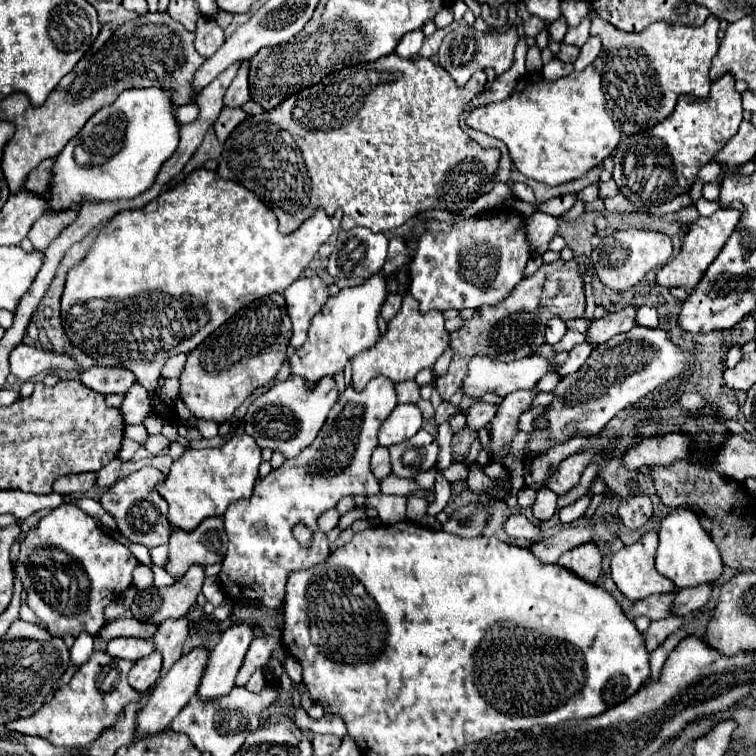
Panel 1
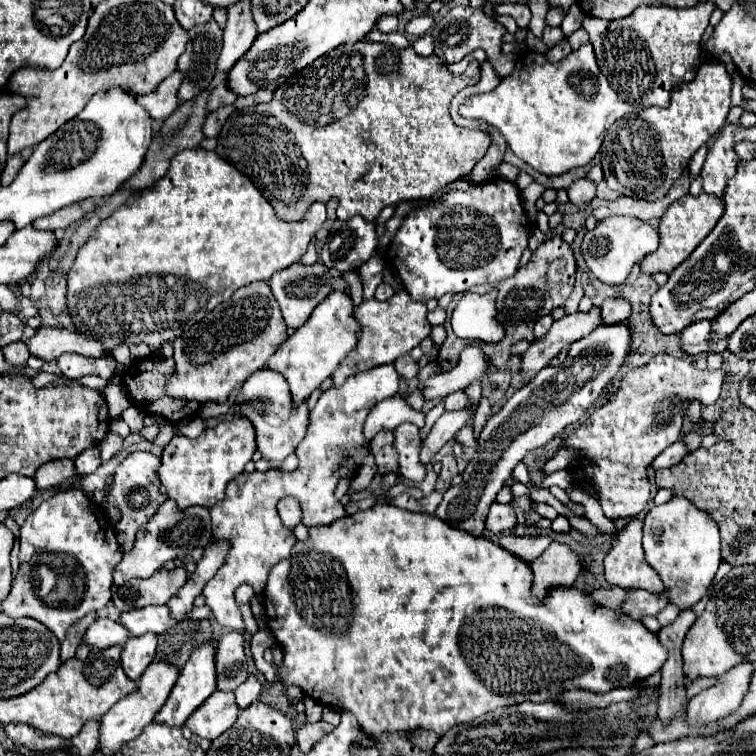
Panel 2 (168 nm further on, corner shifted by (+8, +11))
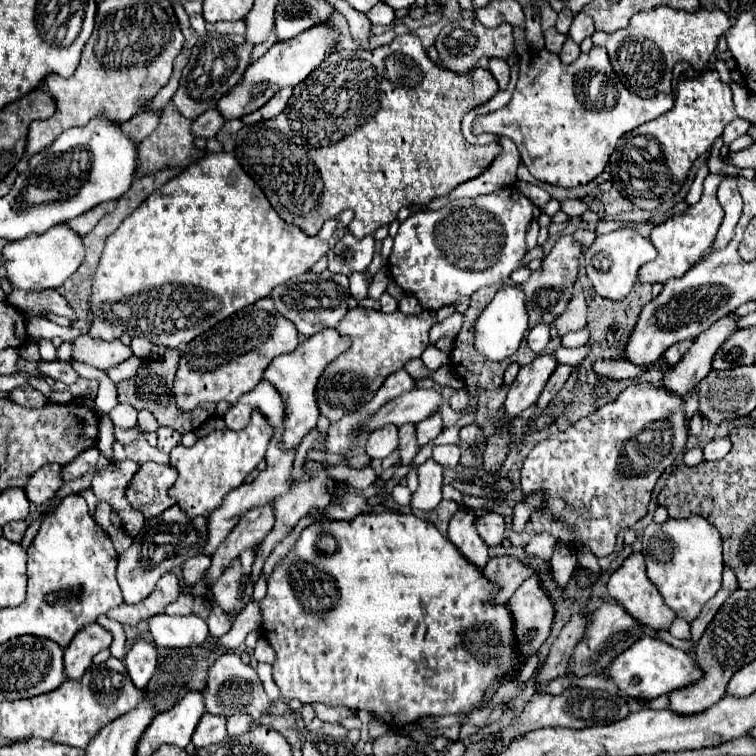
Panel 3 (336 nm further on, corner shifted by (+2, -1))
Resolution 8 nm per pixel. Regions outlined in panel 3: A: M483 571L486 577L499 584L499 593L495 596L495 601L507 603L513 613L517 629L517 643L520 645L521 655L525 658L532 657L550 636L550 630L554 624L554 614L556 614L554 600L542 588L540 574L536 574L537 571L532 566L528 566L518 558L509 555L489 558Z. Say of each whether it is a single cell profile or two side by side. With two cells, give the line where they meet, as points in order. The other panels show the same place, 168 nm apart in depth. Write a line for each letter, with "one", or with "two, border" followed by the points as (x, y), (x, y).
A: two, border (535, 573), (530, 575), (511, 594), (507, 603)

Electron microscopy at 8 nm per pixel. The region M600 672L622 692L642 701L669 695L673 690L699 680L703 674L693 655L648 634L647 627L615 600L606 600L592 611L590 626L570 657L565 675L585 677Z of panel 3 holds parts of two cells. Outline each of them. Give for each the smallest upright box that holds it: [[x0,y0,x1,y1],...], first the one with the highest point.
[[565,600,647,677],[601,634,703,701]]

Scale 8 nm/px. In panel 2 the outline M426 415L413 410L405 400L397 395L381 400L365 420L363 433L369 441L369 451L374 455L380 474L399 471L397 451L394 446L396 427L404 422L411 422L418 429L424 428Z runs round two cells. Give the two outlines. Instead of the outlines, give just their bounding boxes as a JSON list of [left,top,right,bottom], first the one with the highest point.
[[363,395,426,441],[369,430,399,474]]

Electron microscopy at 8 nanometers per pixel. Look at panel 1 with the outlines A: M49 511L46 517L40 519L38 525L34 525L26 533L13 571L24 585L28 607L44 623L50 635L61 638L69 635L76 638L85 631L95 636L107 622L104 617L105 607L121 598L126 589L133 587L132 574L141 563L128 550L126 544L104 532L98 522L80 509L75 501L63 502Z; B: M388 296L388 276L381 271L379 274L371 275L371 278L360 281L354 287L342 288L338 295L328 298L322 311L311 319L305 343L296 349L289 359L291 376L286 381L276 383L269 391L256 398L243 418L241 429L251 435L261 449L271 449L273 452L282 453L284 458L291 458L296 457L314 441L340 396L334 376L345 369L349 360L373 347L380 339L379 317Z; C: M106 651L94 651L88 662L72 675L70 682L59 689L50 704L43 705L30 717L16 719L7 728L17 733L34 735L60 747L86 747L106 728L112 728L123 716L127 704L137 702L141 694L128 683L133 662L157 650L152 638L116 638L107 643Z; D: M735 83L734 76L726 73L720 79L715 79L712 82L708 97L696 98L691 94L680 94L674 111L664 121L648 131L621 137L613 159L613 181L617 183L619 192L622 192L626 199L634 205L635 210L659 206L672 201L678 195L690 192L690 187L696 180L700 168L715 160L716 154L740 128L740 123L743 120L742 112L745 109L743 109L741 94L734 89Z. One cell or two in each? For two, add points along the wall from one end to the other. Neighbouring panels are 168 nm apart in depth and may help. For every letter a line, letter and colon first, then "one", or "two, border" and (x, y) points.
A: one
B: two, border (291, 376), (299, 375), (310, 385), (323, 377), (328, 376), (332, 378)
C: two, border (106, 650), (112, 656), (125, 658), (132, 662)
D: one

